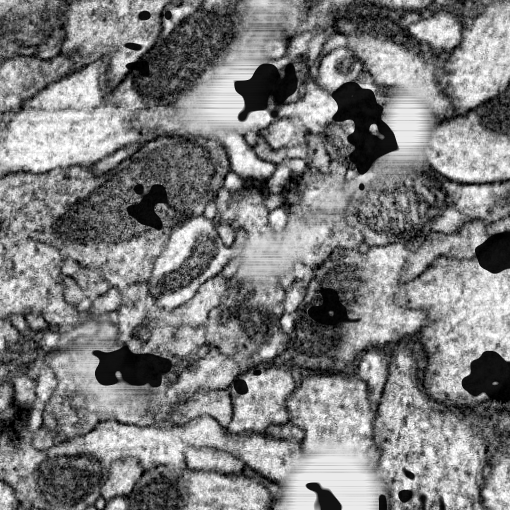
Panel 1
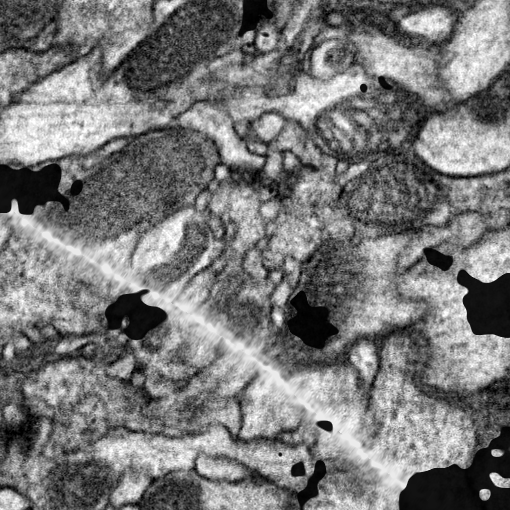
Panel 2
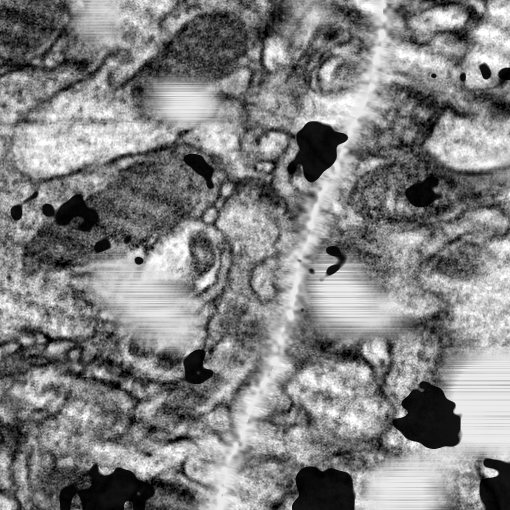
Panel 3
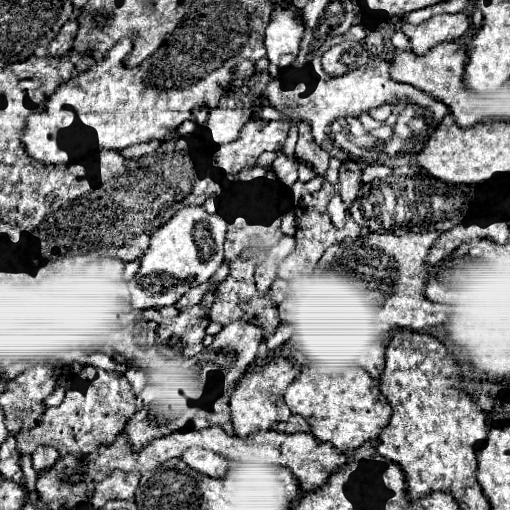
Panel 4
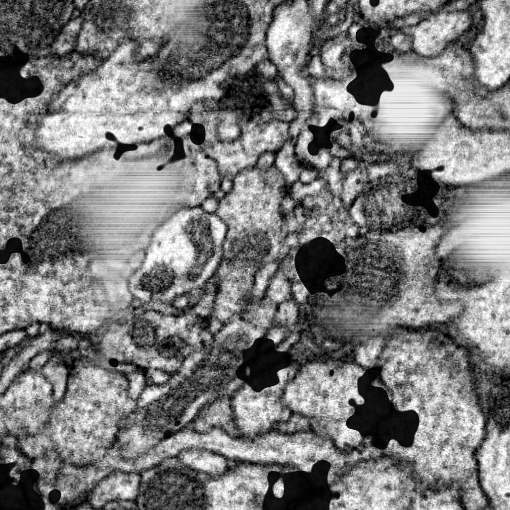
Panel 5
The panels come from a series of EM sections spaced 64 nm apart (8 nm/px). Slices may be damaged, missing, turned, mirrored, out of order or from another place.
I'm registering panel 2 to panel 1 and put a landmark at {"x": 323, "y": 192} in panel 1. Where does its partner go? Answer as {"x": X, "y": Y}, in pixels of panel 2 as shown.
{"x": 313, "y": 185}

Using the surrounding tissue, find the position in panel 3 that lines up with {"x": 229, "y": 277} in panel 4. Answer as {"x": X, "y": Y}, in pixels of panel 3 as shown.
{"x": 226, "y": 287}

